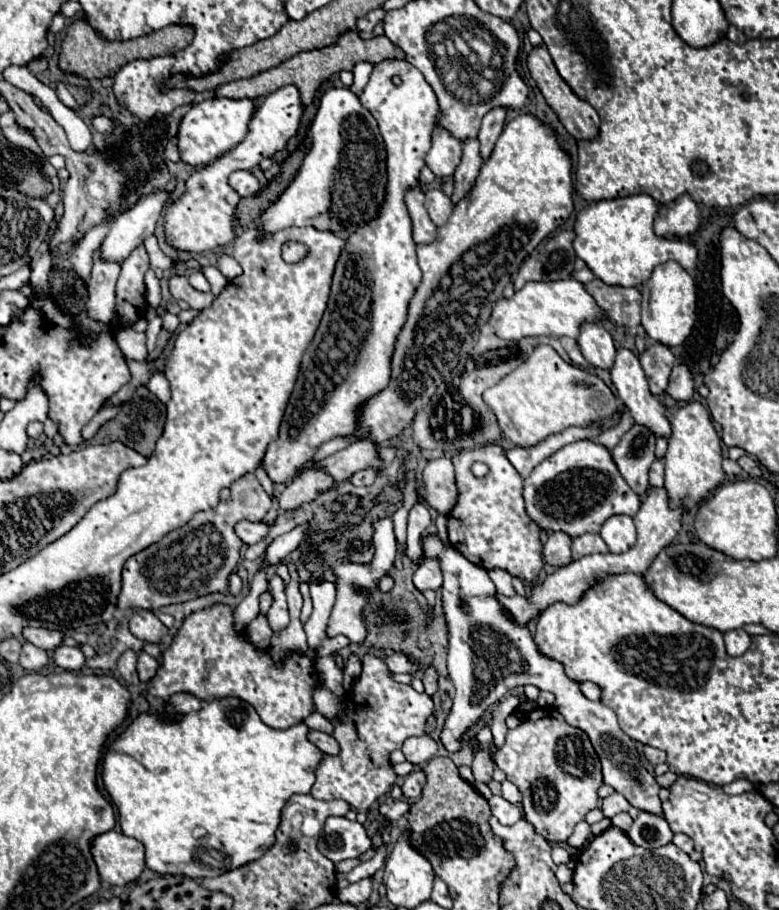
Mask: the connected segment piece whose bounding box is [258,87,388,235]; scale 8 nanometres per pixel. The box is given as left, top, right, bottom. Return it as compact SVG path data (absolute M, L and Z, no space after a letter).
M346 87L322 95L312 121L312 149L306 153L288 189L258 217L260 231L272 235L286 227L314 227L318 231L352 231L378 217L386 199L386 147L372 113Z

